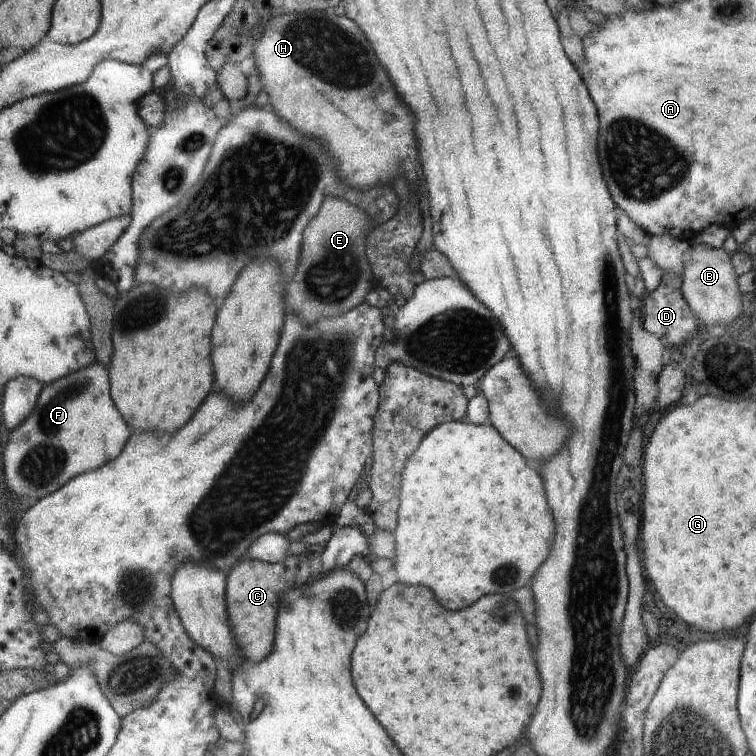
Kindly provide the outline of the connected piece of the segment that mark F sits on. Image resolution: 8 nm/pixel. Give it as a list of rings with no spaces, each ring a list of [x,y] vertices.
[[[99,362],[44,385],[36,407],[26,418],[7,435],[7,443],[3,446],[5,490],[15,497],[27,496],[41,500],[57,492],[69,480],[115,460],[131,438],[129,426],[111,400],[109,372]]]

